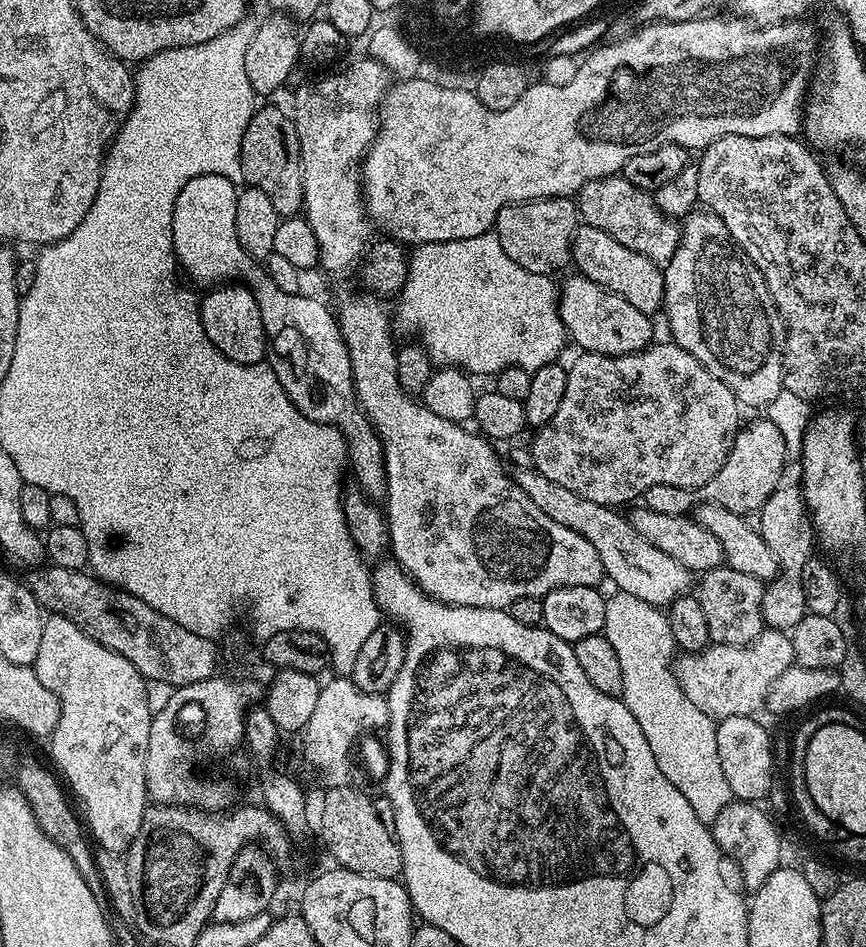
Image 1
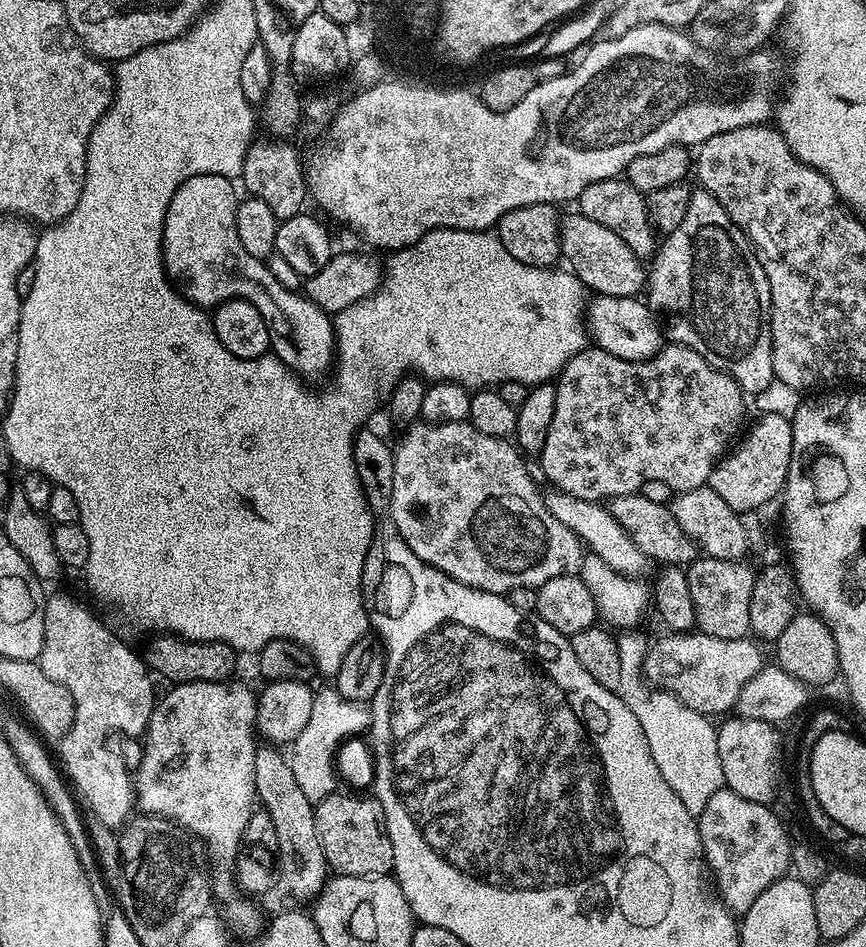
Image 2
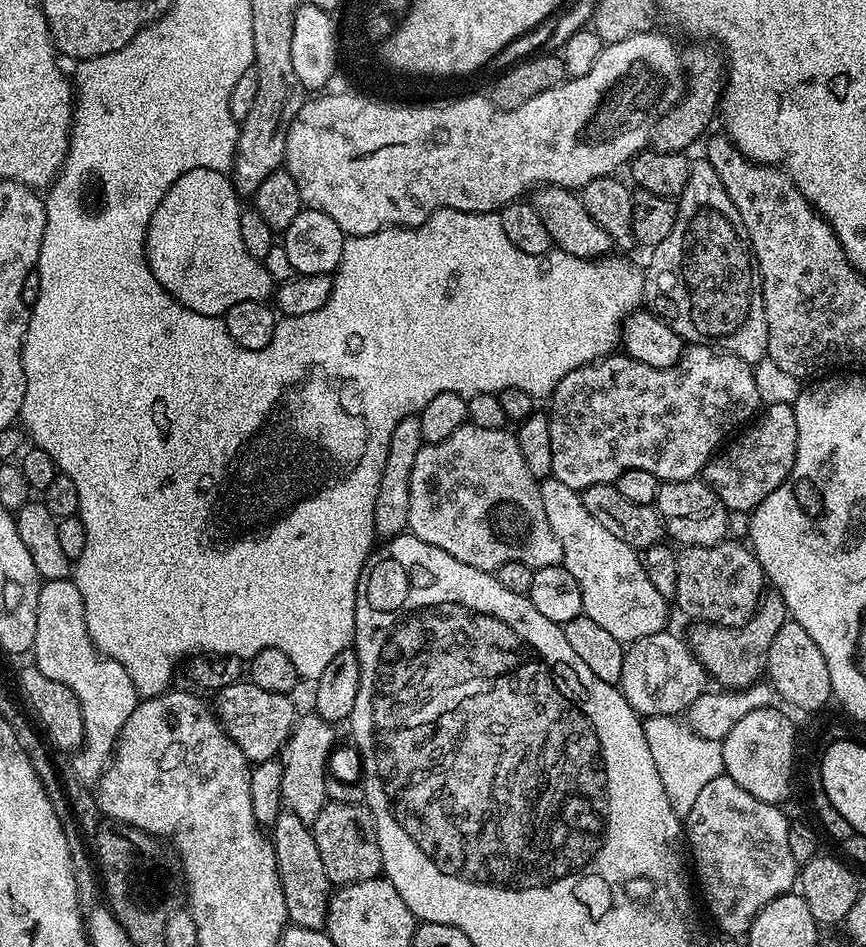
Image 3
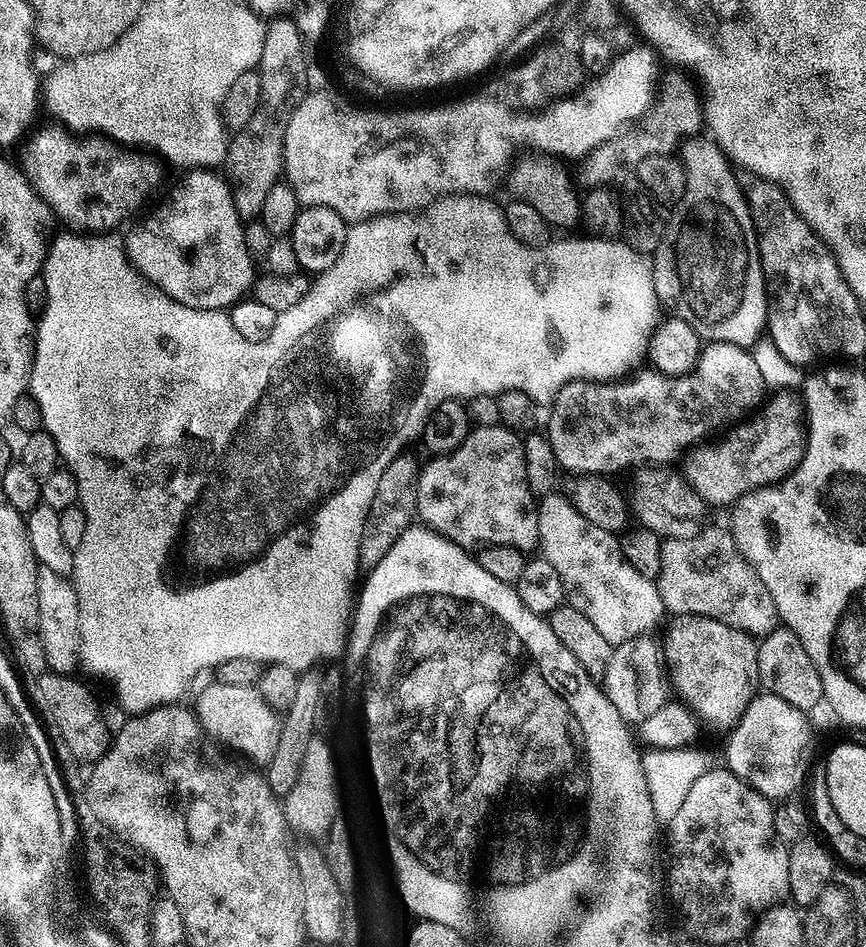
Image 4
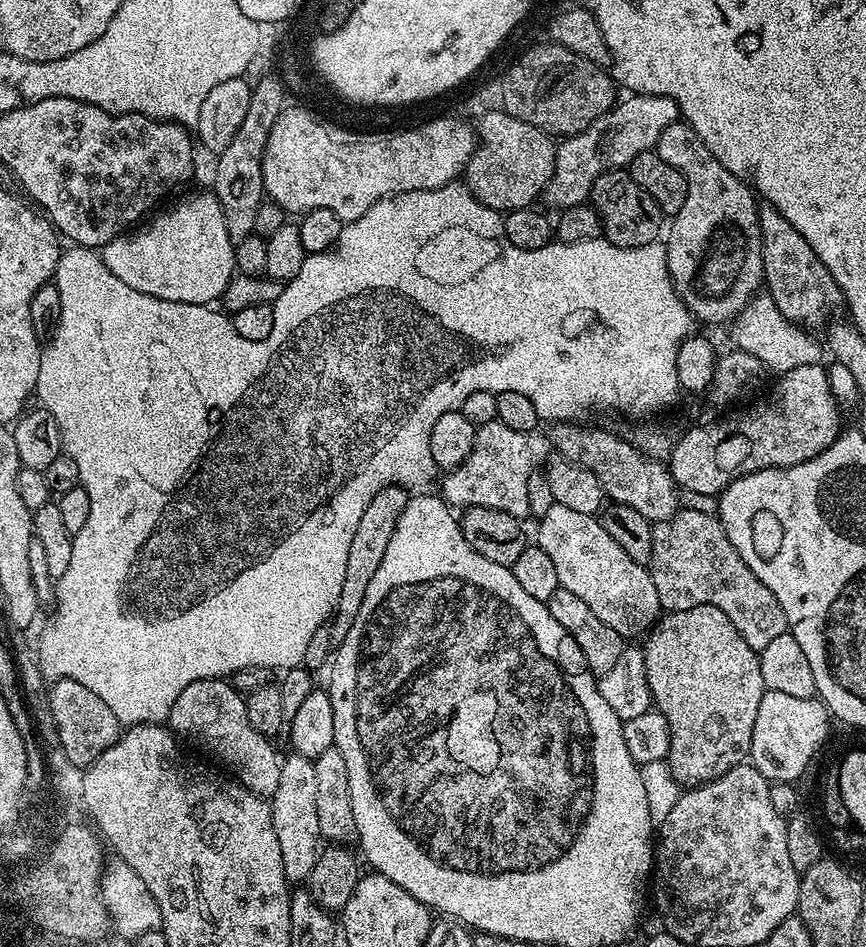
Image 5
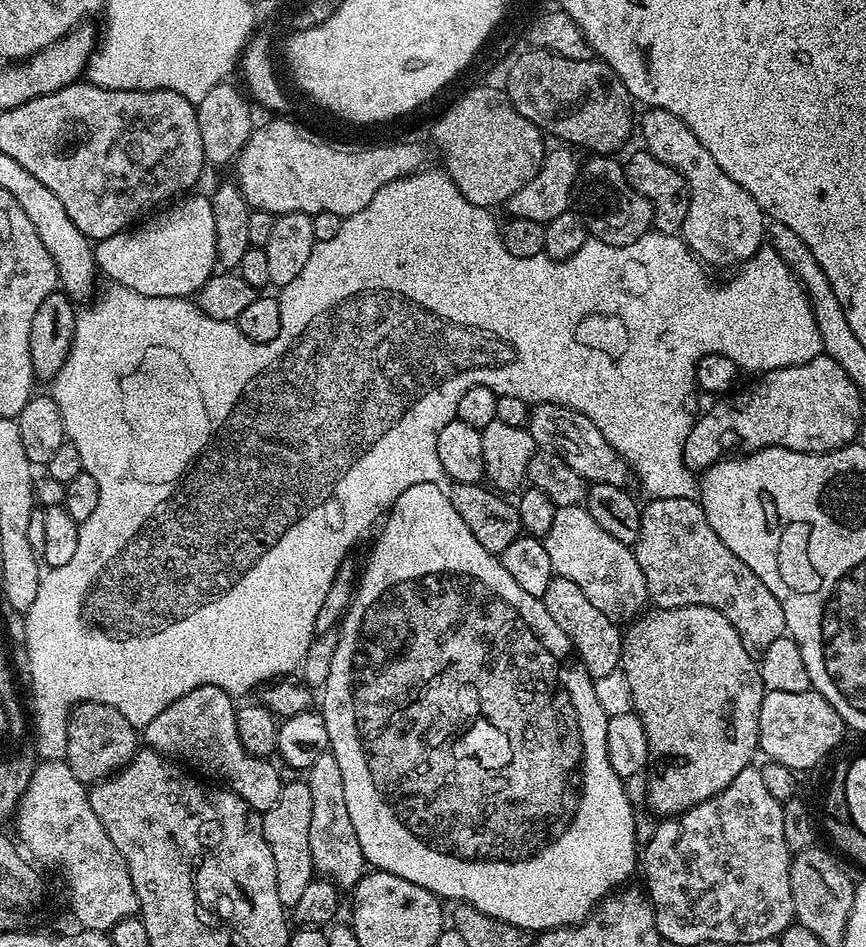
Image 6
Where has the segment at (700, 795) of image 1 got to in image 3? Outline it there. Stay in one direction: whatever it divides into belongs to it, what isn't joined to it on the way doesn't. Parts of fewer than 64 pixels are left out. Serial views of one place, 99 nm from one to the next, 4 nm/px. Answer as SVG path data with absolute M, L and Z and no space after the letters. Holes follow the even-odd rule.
M675 715L650 716L643 725L658 778L662 778L662 790L666 790L666 798L670 806L674 806L677 816L683 818L690 814L706 782L714 782L714 778L725 775L725 770L721 741L704 740L683 719L676 719Z

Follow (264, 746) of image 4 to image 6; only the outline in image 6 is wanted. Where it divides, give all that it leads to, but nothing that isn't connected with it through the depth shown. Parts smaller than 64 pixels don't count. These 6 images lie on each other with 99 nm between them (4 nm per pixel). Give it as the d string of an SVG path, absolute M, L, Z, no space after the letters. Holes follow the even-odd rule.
M206 685L190 690L190 694L182 694L178 702L170 702L162 714L158 714L142 729L143 743L145 740L148 743L145 745L151 751L183 762L201 777L222 782L223 787L238 794L238 798L245 800L255 812L263 814L270 810L270 806L274 806L274 802L278 802L278 794L282 794L285 781L280 780L280 772L271 764L271 759L251 756L242 746L235 703L206 704L206 699L212 699L218 693L216 686Z

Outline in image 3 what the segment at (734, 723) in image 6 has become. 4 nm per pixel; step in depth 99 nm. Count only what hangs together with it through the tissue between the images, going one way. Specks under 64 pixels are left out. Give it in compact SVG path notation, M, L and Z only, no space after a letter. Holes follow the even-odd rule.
M774 590L765 591L760 607L751 618L737 628L723 628L717 624L701 623L692 626L688 632L688 644L692 647L691 655L700 661L705 673L718 682L721 689L741 689L750 687L765 675L770 642L774 634L782 630L789 619L788 608L783 598Z

